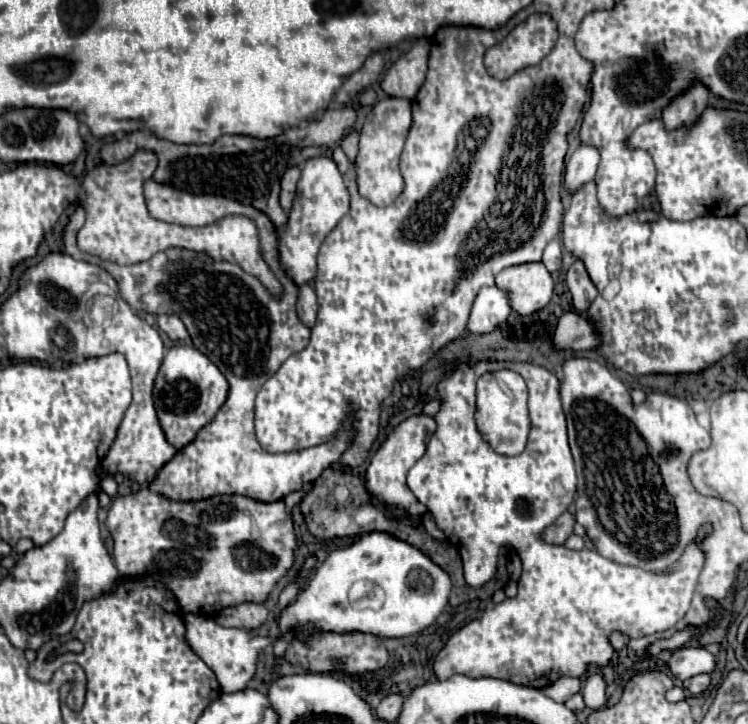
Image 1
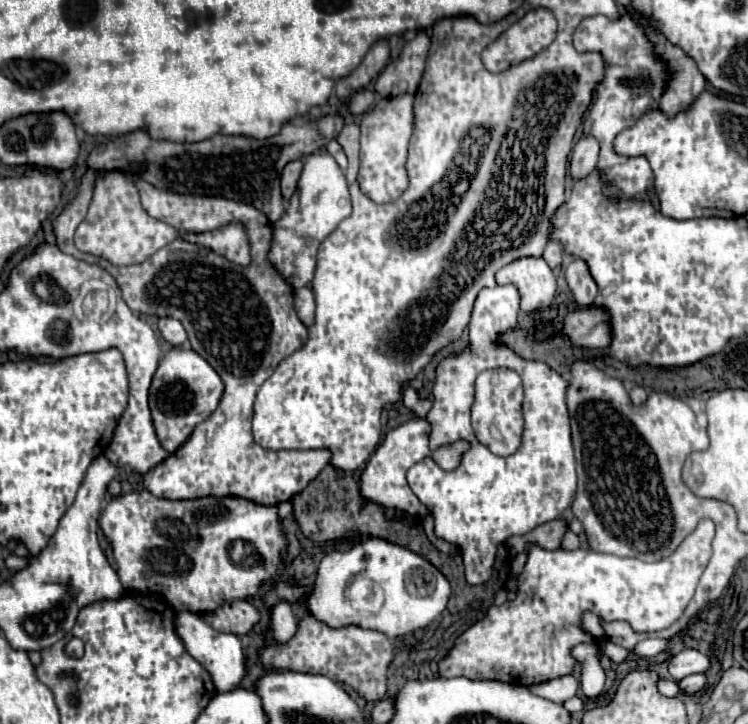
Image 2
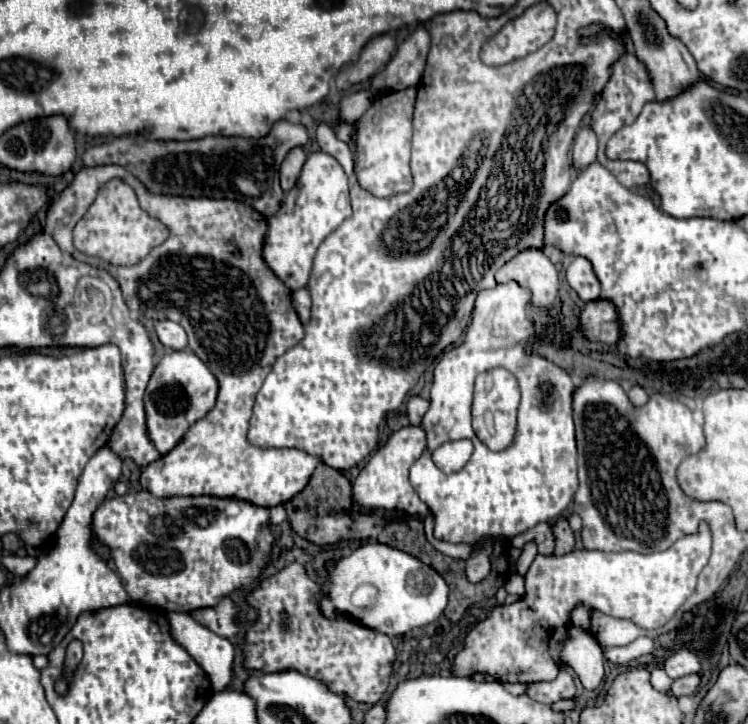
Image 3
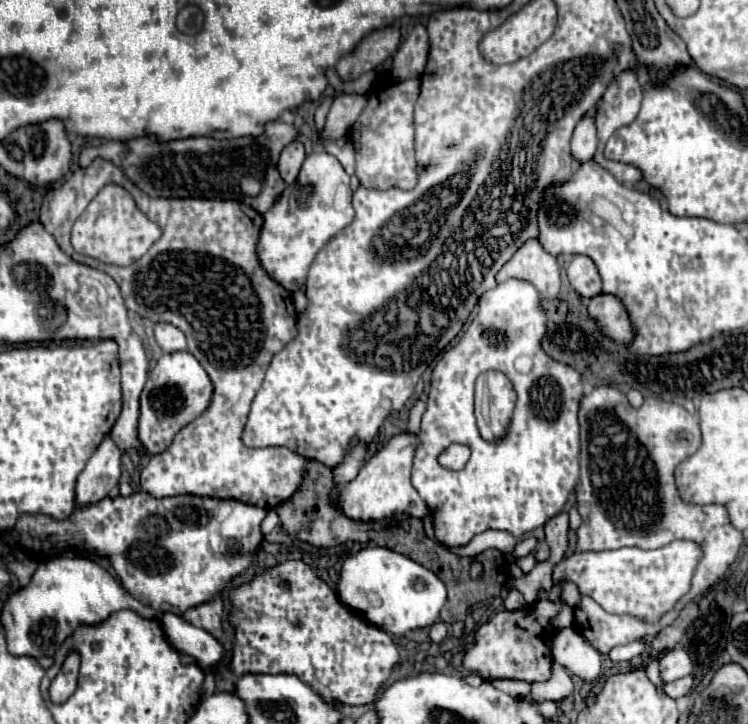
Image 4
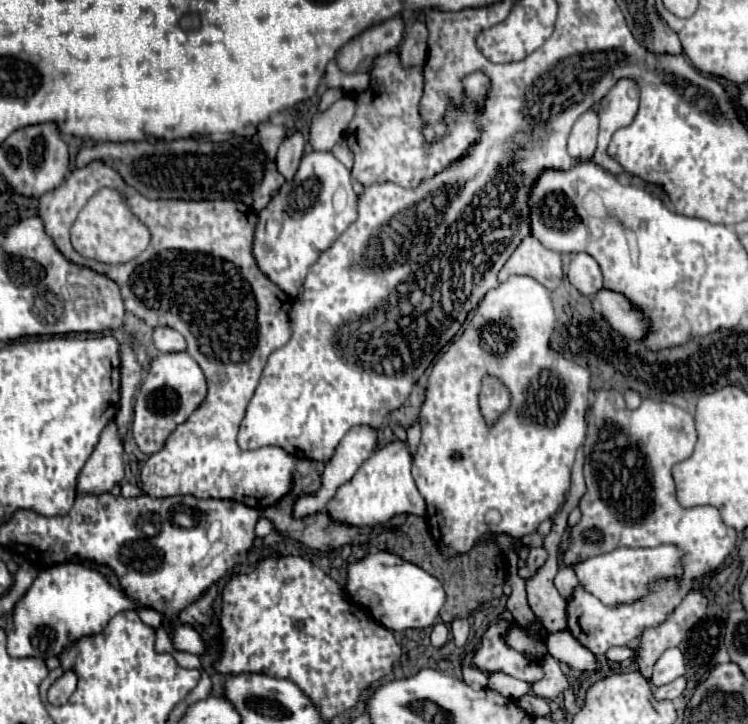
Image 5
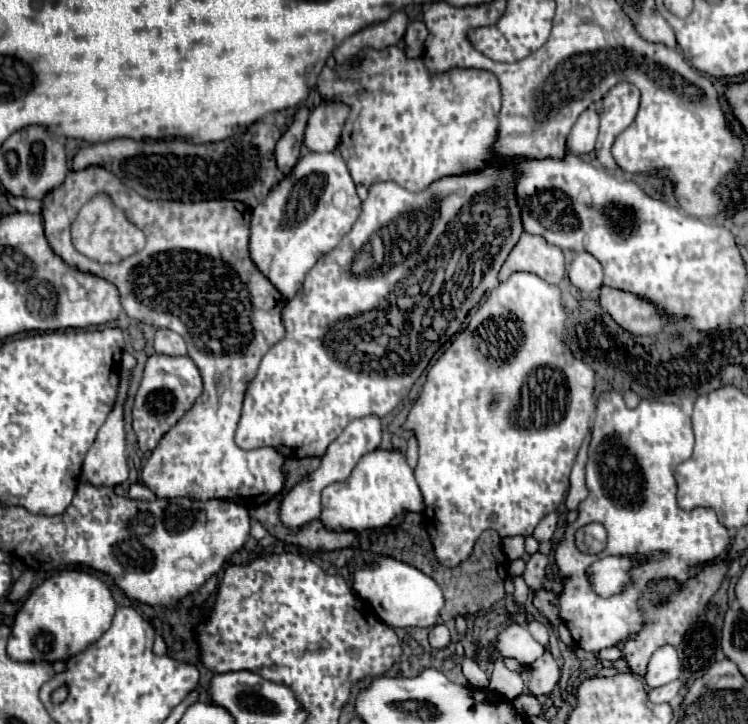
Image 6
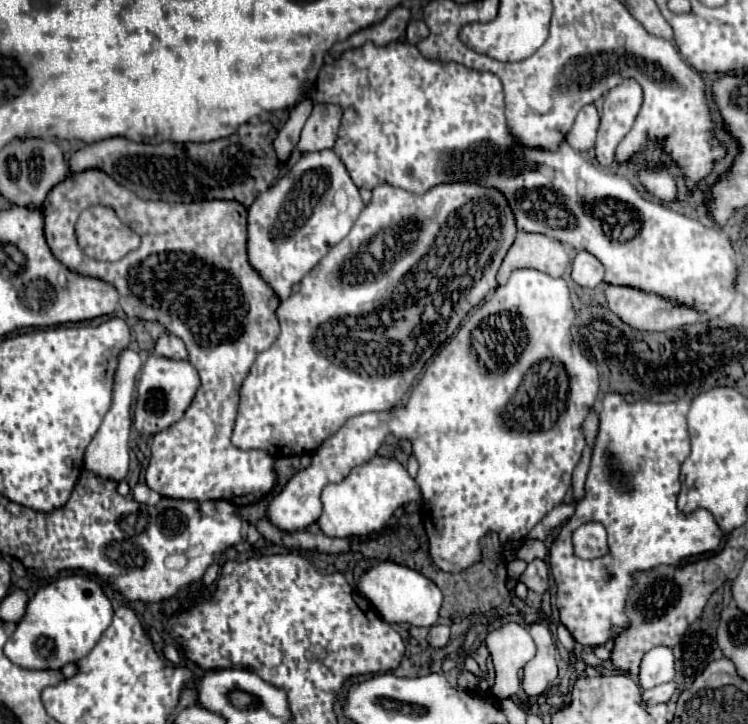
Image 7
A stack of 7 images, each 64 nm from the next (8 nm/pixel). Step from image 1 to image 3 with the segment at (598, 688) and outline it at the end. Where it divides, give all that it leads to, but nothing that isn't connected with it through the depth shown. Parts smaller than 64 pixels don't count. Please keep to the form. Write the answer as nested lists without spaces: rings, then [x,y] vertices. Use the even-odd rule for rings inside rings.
[[[570,626],[560,650],[562,664],[570,666],[586,690],[600,688],[604,680],[604,654],[598,642],[582,628]]]

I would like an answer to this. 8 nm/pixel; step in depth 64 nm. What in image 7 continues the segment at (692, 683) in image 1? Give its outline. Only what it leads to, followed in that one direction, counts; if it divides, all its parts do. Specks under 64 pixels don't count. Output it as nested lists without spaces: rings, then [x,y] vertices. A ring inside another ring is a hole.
[[[666,682],[666,684],[660,684],[660,686],[654,686],[650,690],[644,690],[642,692],[642,700],[646,704],[660,704],[660,702],[668,702],[670,696],[674,694],[676,690],[676,684],[674,682]]]

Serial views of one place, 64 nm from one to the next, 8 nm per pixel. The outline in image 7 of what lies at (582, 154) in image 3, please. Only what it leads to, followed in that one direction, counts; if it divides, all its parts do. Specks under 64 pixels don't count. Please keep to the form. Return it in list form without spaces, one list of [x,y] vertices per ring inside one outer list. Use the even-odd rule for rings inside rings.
[[[586,104],[586,106],[578,112],[572,130],[566,134],[566,142],[568,142],[574,150],[580,150],[580,152],[594,148],[598,124],[600,124],[600,116],[598,116],[596,106],[594,106],[594,104]]]

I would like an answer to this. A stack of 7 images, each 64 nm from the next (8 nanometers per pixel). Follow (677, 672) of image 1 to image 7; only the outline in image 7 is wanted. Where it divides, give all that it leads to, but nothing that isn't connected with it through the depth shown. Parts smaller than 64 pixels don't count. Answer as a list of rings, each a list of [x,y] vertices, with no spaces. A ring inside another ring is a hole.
[[[666,646],[652,648],[644,654],[640,662],[638,684],[642,688],[654,688],[658,684],[674,680],[674,656],[672,650]]]

